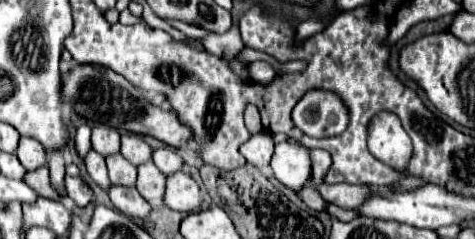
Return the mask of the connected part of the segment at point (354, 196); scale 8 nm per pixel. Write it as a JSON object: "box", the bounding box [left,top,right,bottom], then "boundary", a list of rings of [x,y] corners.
{"box":[318,184,370,208],"boundary":[[[322,184],[318,190],[328,202],[340,208],[358,208],[362,202],[366,202],[366,198],[370,198],[370,190],[352,184]]]}

